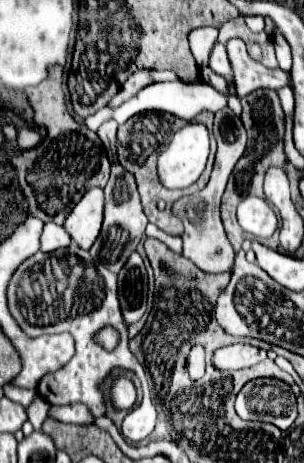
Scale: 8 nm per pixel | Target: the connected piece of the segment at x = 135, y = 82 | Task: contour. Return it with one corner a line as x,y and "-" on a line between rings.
139,70
133,73
121,84
119,92
108,103
110,107
116,107
125,99
133,97
139,90
156,81
155,74
148,70

